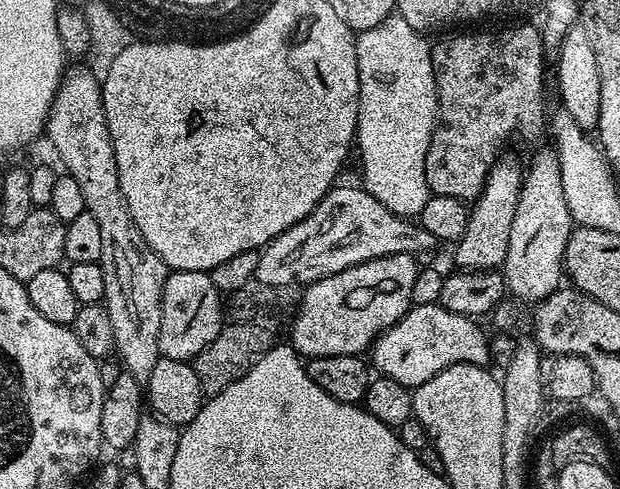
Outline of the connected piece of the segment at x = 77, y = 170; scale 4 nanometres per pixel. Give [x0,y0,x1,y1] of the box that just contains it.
[46,67,169,386]

